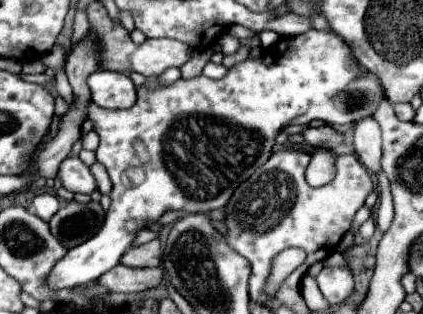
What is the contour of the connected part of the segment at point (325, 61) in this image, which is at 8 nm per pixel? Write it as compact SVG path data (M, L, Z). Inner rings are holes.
M311 29L295 37L281 37L273 47L265 49L265 57L245 59L243 63L233 65L223 79L213 81L199 75L193 79L179 79L169 85L149 79L137 87L137 103L123 111L109 111L91 103L89 119L93 121L93 131L101 139L97 147L97 161L105 165L113 181L111 207L97 235L69 249L67 255L51 269L45 285L51 291L59 291L99 279L105 271L119 263L121 255L131 247L135 231L143 229L145 223L159 219L167 211L191 209L191 213L201 213L223 209L235 187L249 179L271 157L277 133L293 119L301 117L301 123L321 119L327 125L343 125L373 115L377 99L385 97L381 83L377 83L373 73L361 67L349 67L349 55L351 51L339 35Z

